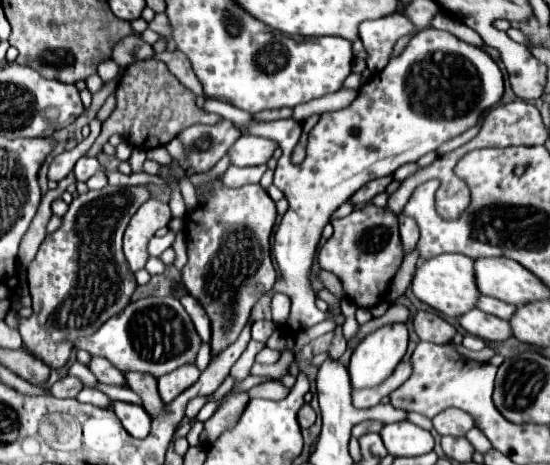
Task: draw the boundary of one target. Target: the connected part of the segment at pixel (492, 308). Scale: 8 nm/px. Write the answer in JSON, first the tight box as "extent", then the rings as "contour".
{"extent":[476,294,516,320],"contour":[[[480,294],[478,302],[476,302],[476,308],[482,308],[484,312],[488,312],[492,316],[498,316],[498,318],[504,318],[504,320],[508,320],[516,310],[514,304],[506,304],[502,300],[498,300],[498,298],[484,296],[484,294]]]}

